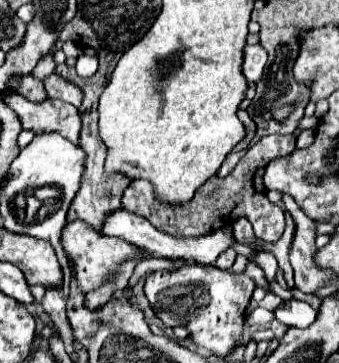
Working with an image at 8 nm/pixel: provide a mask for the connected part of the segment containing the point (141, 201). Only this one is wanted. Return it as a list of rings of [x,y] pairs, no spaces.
[[[269,135],[263,137],[259,143],[255,143],[243,159],[237,163],[237,167],[225,177],[211,177],[201,189],[195,193],[195,197],[185,205],[169,205],[167,201],[161,201],[153,193],[153,185],[145,179],[135,179],[123,193],[123,209],[145,217],[153,227],[159,231],[171,233],[173,237],[197,237],[199,233],[211,233],[221,223],[235,223],[237,219],[245,217],[251,221],[257,239],[261,241],[277,241],[285,229],[285,211],[277,205],[273,205],[267,199],[267,189],[263,185],[263,173],[265,167],[279,157],[291,155],[295,151],[297,137],[295,135]]]

